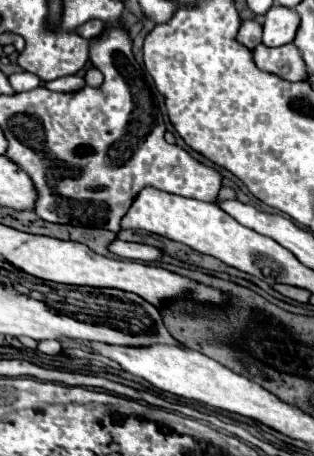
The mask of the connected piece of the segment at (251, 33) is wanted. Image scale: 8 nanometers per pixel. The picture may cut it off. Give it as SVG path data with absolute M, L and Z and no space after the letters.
M256 20L242 22L240 32L238 32L238 42L244 44L246 48L256 48L262 42L262 26Z

